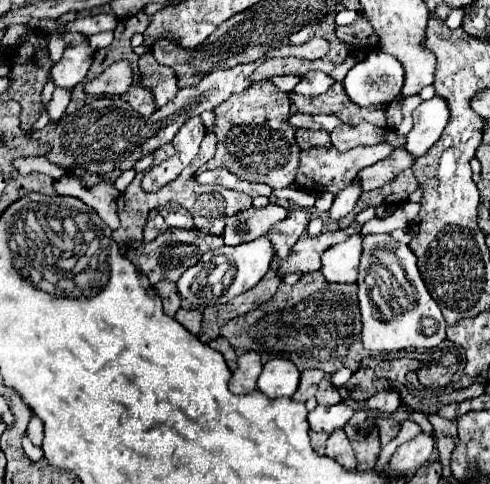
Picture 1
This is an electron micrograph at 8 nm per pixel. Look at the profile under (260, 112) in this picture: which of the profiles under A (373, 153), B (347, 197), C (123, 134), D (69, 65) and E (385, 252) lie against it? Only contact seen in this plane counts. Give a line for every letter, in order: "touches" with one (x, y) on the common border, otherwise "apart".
A: touches (299, 167)
B: apart
C: touches (230, 94)
D: apart
E: apart

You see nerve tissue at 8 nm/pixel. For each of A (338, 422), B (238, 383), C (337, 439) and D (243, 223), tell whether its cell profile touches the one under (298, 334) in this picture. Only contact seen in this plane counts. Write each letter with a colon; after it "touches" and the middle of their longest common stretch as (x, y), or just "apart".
A: apart
B: touches (254, 351)
C: apart
D: apart

